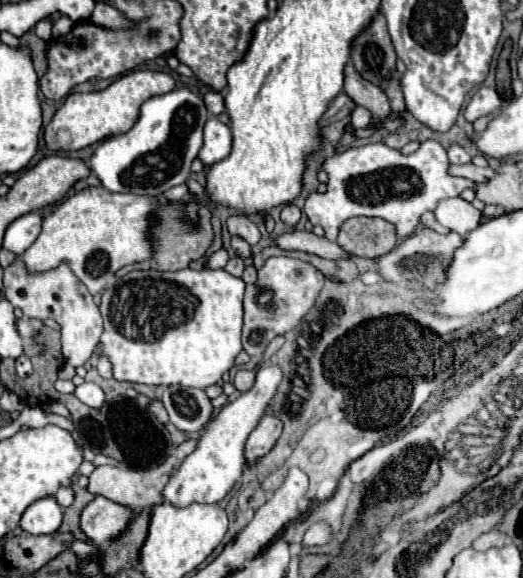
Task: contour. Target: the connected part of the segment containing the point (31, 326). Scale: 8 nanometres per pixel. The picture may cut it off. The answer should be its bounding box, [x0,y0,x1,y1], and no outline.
[17,319,43,337]

